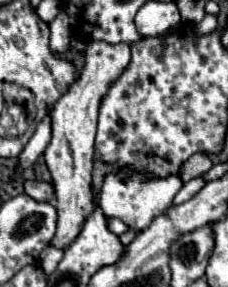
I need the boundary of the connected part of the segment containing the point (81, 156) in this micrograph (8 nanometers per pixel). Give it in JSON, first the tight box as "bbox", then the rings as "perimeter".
{"bbox":[44,40,130,248],"perimeter":[[[92,40],[88,42],[84,56],[86,56],[86,64],[80,76],[76,78],[72,88],[68,88],[68,92],[54,104],[52,142],[48,144],[44,152],[48,170],[56,186],[56,210],[70,212],[58,218],[58,230],[52,238],[52,246],[56,248],[70,246],[80,234],[84,220],[92,214],[92,208],[94,208],[92,162],[94,162],[94,136],[96,136],[96,122],[98,122],[98,106],[104,94],[108,92],[110,84],[114,84],[120,78],[120,74],[126,70],[130,62],[130,46]]]}

